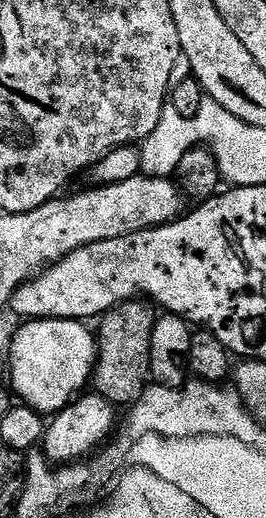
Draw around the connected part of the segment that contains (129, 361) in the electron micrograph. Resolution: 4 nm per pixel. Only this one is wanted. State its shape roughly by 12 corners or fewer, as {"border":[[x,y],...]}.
{"border":[[104,312],[93,388],[134,405],[153,372],[157,312]]}

